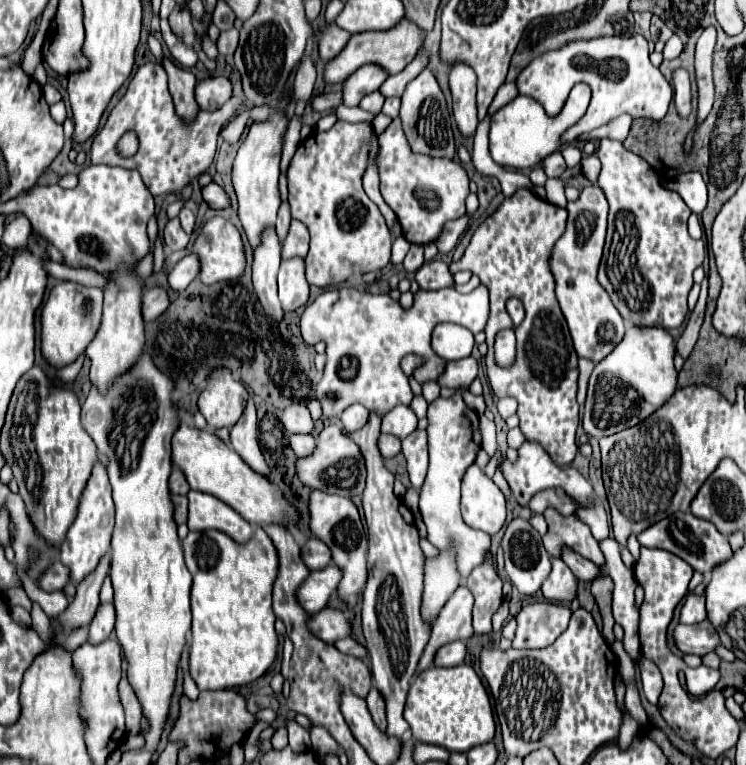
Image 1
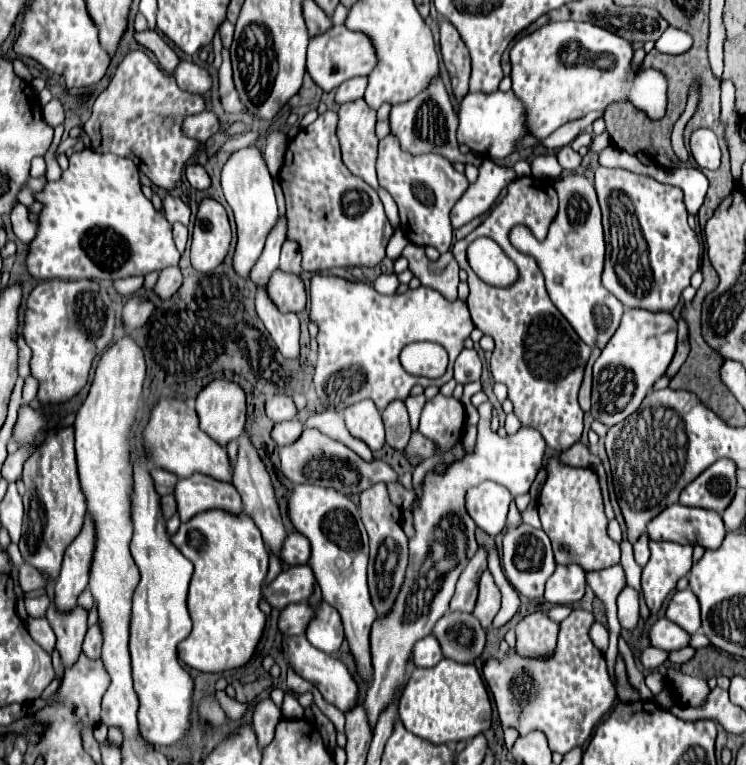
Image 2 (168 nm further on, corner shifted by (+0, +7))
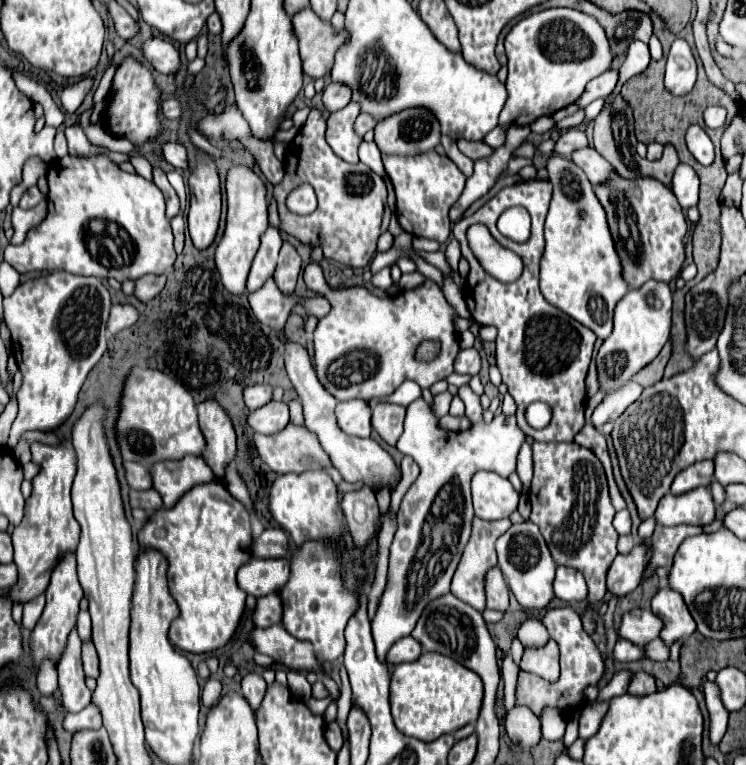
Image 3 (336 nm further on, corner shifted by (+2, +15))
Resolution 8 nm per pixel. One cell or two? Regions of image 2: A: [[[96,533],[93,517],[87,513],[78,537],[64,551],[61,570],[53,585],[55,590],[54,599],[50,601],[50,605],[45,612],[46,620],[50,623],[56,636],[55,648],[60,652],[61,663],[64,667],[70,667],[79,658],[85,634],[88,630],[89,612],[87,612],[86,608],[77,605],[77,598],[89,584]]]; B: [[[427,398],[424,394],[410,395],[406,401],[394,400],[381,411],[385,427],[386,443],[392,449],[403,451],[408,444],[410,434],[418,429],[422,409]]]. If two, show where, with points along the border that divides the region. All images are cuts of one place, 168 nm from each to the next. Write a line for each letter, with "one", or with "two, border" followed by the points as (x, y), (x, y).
A: two, border (53, 600), (53, 603), (62, 610), (77, 605)
B: two, border (405, 401), (408, 420), (413, 429)

